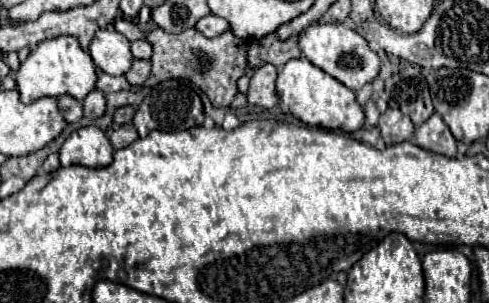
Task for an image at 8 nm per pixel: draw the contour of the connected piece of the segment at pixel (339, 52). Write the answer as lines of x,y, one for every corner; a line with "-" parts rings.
314,23
298,37
298,45
310,63
330,73
332,77
336,77
354,91
360,91
366,83
374,81
380,71
380,59
368,47
368,41
358,31
342,23

